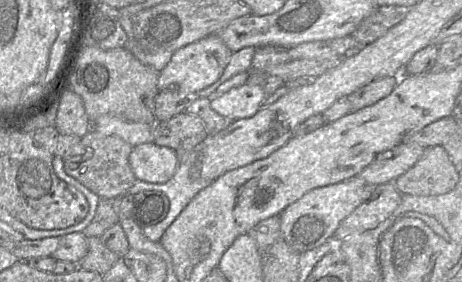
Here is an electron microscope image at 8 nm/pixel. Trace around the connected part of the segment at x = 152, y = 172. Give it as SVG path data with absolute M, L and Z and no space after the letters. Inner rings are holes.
M154 142L134 146L129 163L138 180L150 183L166 183L178 167L177 152Z

